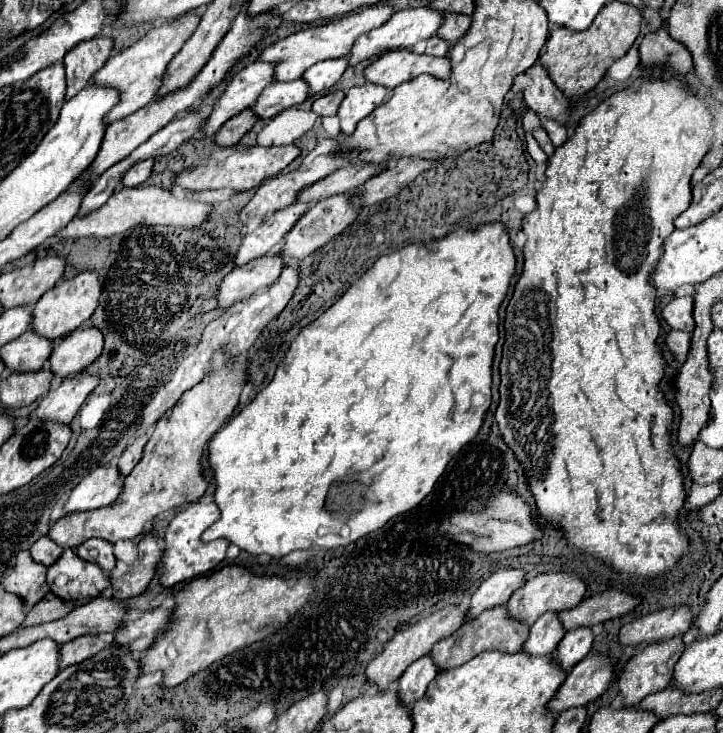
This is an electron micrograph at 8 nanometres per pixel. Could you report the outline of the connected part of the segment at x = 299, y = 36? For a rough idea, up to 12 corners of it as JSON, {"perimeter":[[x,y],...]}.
{"perimeter":[[375,4],[357,14],[295,32],[265,48],[275,80],[289,82],[393,16]]}

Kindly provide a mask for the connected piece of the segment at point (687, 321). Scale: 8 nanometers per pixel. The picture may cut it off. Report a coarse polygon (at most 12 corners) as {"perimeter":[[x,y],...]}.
{"perimeter":[[677,296],[663,308],[663,320],[691,332],[693,296]]}

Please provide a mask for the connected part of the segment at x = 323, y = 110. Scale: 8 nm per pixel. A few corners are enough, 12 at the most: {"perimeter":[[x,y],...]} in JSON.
{"perimeter":[[341,90],[317,98],[313,112],[319,116],[337,114],[343,96]]}

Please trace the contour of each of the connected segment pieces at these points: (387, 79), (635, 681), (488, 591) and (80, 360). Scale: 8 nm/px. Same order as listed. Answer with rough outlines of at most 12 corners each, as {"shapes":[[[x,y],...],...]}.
{"shapes":[[[391,50],[365,70],[369,82],[397,88],[419,74],[451,76],[449,56]],[[683,638],[649,644],[625,662],[623,706],[667,688]],[[497,570],[471,596],[467,620],[503,606],[523,570]],[[85,324],[53,342],[47,368],[65,380],[103,350],[101,332]]]}

